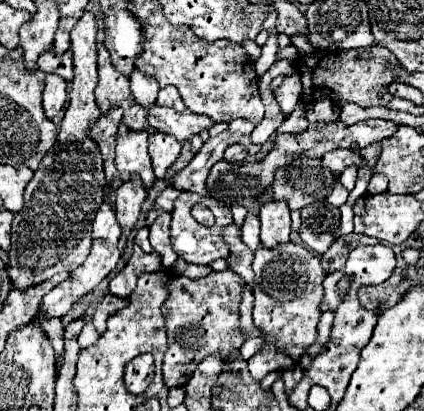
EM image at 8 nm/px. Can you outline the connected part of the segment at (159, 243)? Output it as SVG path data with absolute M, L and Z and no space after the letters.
M163 212L155 218L155 222L149 226L151 230L151 246L153 250L163 258L163 268L171 268L175 264L175 260L179 258L173 250L171 250L171 240L169 240L169 222L171 222L171 214Z

